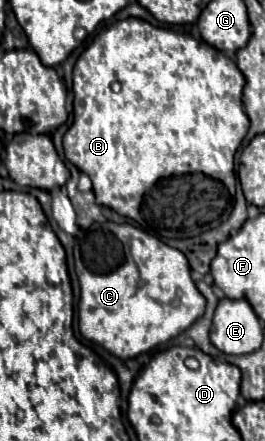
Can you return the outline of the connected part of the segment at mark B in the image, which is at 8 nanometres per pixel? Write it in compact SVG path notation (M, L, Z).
M128 17L116 21L108 29L100 31L94 43L80 55L74 65L74 123L64 135L64 155L70 163L74 163L80 171L84 171L92 179L92 191L96 195L98 205L106 205L116 213L134 219L146 233L158 239L180 239L180 237L196 237L208 229L218 227L222 221L228 219L232 205L234 205L234 189L236 189L237 174L235 172L234 153L240 147L246 131L248 131L248 117L242 107L242 89L244 89L244 75L218 49L212 49L204 41L196 41L190 35L176 33L170 29L154 27L144 19Z

